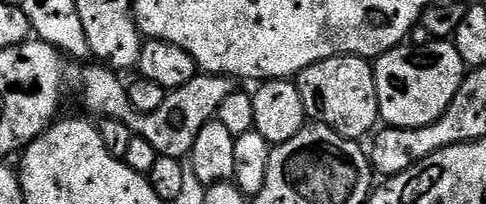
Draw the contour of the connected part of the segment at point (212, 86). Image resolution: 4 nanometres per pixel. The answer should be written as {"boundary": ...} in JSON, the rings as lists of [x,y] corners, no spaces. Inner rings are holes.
{"boundary":[[[87,63],[83,66],[84,69],[75,77],[75,89],[79,92],[80,103],[88,109],[86,112],[96,113],[96,118],[99,119],[108,117],[125,123],[136,137],[153,143],[160,157],[186,158],[197,140],[201,127],[216,120],[222,101],[237,89],[232,78],[197,75],[192,81],[185,83],[185,87],[170,90],[157,111],[143,114],[134,109],[127,94],[128,86],[119,78],[122,76],[116,70],[98,63]]]}

